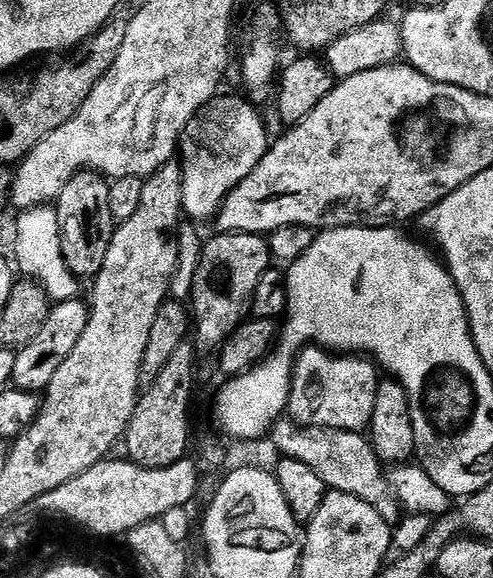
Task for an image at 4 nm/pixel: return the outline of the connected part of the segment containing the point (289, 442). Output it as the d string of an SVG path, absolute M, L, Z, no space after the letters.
M279 421L272 428L273 435L274 447L279 451L277 453L279 456L304 461L304 465L308 465L308 469L314 470L320 476L320 481L324 481L327 489L348 493L352 497L360 497L360 501L364 501L364 505L372 505L372 509L376 509L376 513L380 513L380 517L384 517L386 523L394 525L399 522L400 516L403 514L402 504L394 496L394 490L390 487L387 474L384 471L382 473L384 464L378 459L372 443L365 434L357 431L303 429L293 421Z

